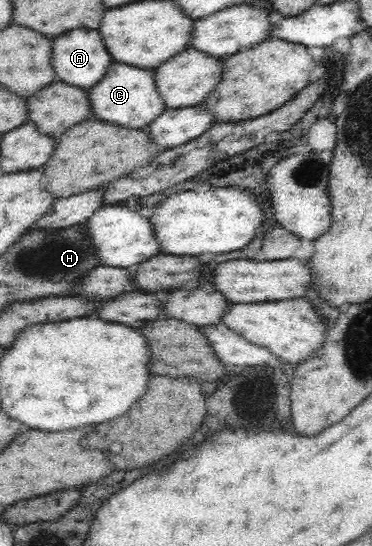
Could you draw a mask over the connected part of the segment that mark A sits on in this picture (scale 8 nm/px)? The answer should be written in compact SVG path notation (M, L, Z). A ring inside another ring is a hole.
M74 29L54 40L53 62L57 80L89 90L104 78L114 60L110 58L105 40L98 30Z

